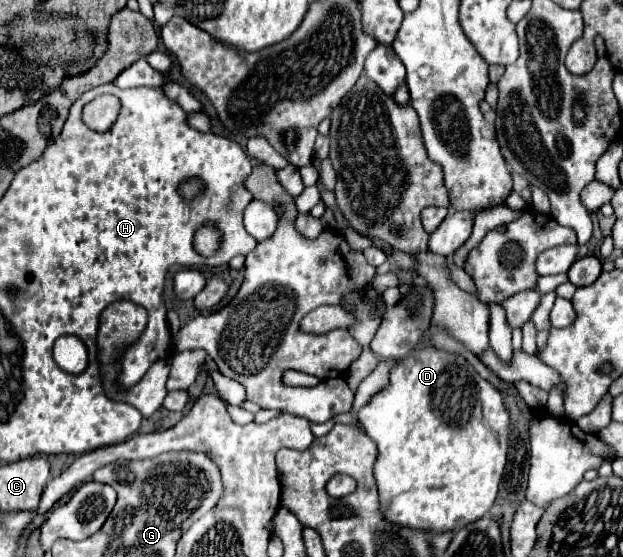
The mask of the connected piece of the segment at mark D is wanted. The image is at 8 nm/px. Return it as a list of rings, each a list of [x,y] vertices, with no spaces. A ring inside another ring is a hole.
[[[419,346],[415,348],[407,358],[403,358],[389,376],[389,384],[379,390],[357,414],[357,420],[363,428],[363,432],[377,444],[377,462],[373,466],[373,474],[377,480],[377,488],[379,488],[379,504],[381,504],[381,512],[385,516],[387,522],[397,524],[397,526],[407,526],[415,532],[431,532],[431,534],[443,534],[443,532],[455,532],[479,518],[485,516],[485,512],[493,506],[495,498],[497,498],[497,488],[499,488],[499,480],[503,476],[505,464],[507,464],[507,448],[509,448],[509,412],[503,404],[501,394],[485,380],[481,378],[475,368],[461,356],[461,354],[453,354],[453,352],[445,352],[445,350],[437,350],[433,346]]]

